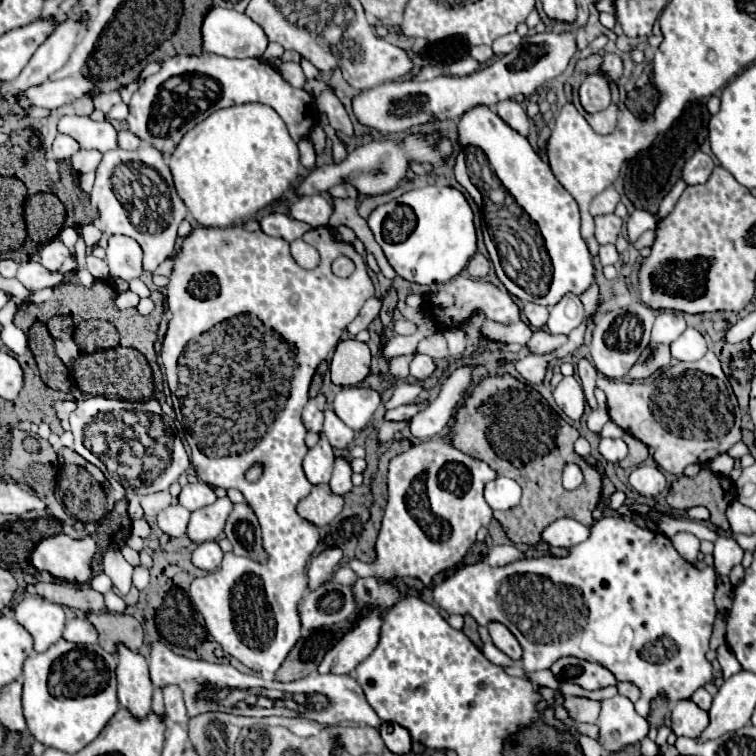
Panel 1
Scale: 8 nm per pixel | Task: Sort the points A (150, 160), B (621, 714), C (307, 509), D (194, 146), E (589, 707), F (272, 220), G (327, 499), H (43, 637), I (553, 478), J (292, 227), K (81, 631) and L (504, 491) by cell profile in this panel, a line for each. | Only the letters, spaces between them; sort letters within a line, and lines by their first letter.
A
B
C G
D
E
F J
H
I
K
L

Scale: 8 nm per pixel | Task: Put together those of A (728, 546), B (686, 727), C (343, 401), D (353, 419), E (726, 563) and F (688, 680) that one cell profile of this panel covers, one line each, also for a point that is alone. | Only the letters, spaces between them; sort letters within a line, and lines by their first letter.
A E
B
C D
F

